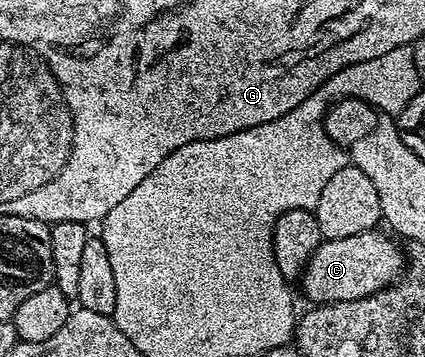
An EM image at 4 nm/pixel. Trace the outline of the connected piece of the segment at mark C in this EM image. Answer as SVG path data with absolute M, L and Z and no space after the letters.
M380 228L358 232L358 236L321 241L314 256L310 256L302 275L305 296L312 304L353 302L379 290L385 290L387 286L393 285L406 269L406 254L399 244L401 245L395 237L389 236Z

